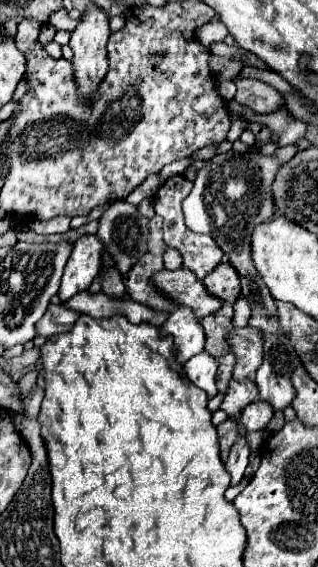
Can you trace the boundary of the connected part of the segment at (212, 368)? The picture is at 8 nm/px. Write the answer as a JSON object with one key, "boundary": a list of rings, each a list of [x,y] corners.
{"boundary":[[[200,352],[196,354],[194,358],[190,358],[186,364],[184,364],[184,374],[188,376],[188,380],[196,386],[200,386],[208,398],[214,398],[218,394],[218,388],[214,384],[214,374],[216,374],[216,360],[206,354],[206,352]]]}

